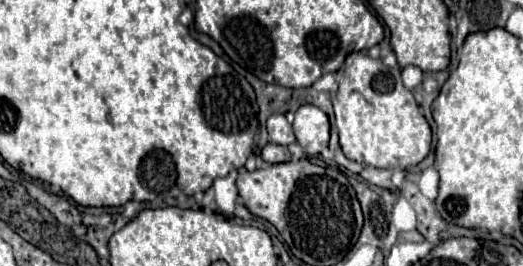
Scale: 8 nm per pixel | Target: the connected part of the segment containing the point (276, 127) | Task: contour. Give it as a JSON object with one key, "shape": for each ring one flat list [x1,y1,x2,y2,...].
{"shape":[[272,115,268,119,268,135,270,135,270,141,278,143,278,145,296,143,296,137,292,133,292,125,288,123,288,119,284,115]]}

